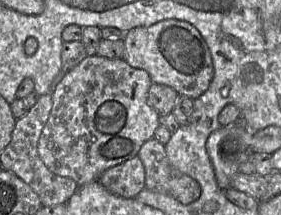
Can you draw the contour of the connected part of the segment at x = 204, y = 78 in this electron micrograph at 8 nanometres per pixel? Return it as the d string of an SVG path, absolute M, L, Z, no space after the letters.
M167 19L148 27L136 27L123 35L123 59L134 68L146 71L153 83L173 88L179 96L193 100L209 87L214 66L211 52L200 32L190 23Z

